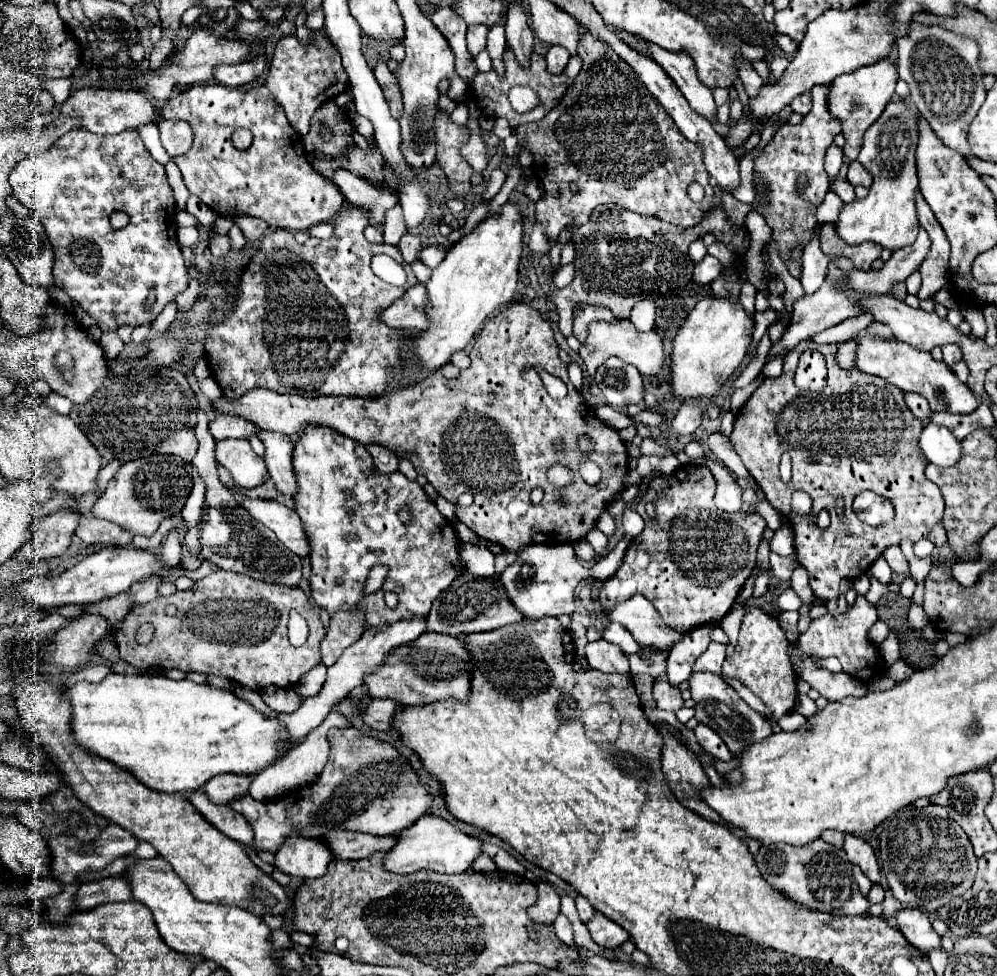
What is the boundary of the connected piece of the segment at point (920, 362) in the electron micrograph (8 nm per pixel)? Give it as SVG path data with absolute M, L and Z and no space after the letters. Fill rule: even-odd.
M866 329L858 333L856 341L860 345L858 347L858 357L856 357L856 367L860 371L882 377L888 383L892 383L892 385L896 385L904 391L920 393L930 403L932 411L972 413L980 405L978 399L974 397L974 393L970 393L970 389L954 375L954 371L944 361L934 361L928 351L918 351L918 349L898 341L898 339L886 341L878 335L868 333Z

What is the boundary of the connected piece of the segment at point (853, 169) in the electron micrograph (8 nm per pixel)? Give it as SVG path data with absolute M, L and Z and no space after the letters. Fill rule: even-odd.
M858 161L850 163L850 167L848 167L848 181L852 185L862 185L862 187L870 187L872 185L870 173L862 165L858 165Z

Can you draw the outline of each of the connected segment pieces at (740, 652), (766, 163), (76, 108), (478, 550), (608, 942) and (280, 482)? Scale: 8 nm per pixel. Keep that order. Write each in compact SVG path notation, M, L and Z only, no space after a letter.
M752 607L750 613L742 619L736 649L730 657L726 657L722 667L724 679L738 679L744 687L748 687L756 697L762 699L762 703L772 711L772 717L768 717L770 723L776 723L782 715L792 713L794 701L798 697L796 693L798 675L792 667L788 649L790 641L786 639L786 633L778 625L778 621L772 615L766 615L762 609Z
M832 83L814 85L812 111L802 119L800 125L782 125L754 163L754 171L762 173L766 181L770 181L770 209L762 209L762 205L758 205L758 197L754 201L754 207L766 217L766 223L772 227L774 231L772 239L778 243L780 257L784 261L796 243L810 241L810 233L816 225L816 215L814 215L816 211L810 207L816 207L828 191L824 155L826 149L832 145L834 135L842 131L842 121L832 117L832 113L826 107L830 89Z
M102 87L78 89L72 97L68 97L68 103L62 105L62 111L78 115L82 119L84 129L92 133L100 133L100 135L106 135L106 133L114 135L128 129L140 129L142 125L154 123L160 117L152 101L136 89L102 89Z
M470 543L462 545L462 561L466 561L466 569L476 577L492 577L494 569L494 553L484 547L474 547Z
M594 913L594 917L586 923L592 939L602 945L602 947L610 947L610 949L616 949L620 947L624 941L630 939L628 931L622 929L618 923L614 923L612 919L608 919L606 915L602 913Z
M262 431L260 439L266 445L266 465L268 465L268 473L272 477L272 481L276 483L276 489L282 495L294 497L298 491L298 481L292 469L292 449L294 445L290 445L288 435L282 433L274 433L274 431Z

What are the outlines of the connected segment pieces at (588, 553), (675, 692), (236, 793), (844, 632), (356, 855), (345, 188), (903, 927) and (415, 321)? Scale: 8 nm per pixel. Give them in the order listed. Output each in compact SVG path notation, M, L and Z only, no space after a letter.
M582 539L582 541L574 541L574 543L572 543L572 547L574 547L576 555L578 555L580 559L584 559L584 561L592 561L592 559L596 557L596 553L594 553L592 545L590 545L586 539Z
M656 681L652 695L654 695L656 705L666 711L678 711L684 705L680 697L680 689L672 687L668 681Z
M222 773L206 781L204 791L214 803L228 803L234 797L242 797L248 793L248 787L252 783L252 775L234 775L234 773Z
M858 595L856 603L848 609L848 613L844 613L840 617L827 613L820 619L812 619L808 631L798 637L796 645L802 653L810 653L810 655L818 655L818 657L838 657L842 663L842 671L846 671L852 677L858 677L866 683L870 677L878 675L882 671L880 667L884 665L884 661L878 655L878 649L868 641L868 629L876 619L878 619L876 607L864 595Z
M336 829L326 837L336 859L362 859L374 851L388 851L396 843L398 835L370 835L360 831Z
M346 169L336 171L334 183L340 187L344 199L350 205L362 209L374 225L382 225L386 221L386 211L398 203L396 191L370 185L366 179L360 179Z
M898 909L892 917L892 923L896 929L904 933L904 937L920 949L922 953L928 953L932 949L940 949L940 935L932 929L930 917L920 909Z
M416 283L382 313L382 321L396 329L408 329L412 333L420 333L430 327L430 319L426 315L428 305L430 301L426 297L424 283Z

